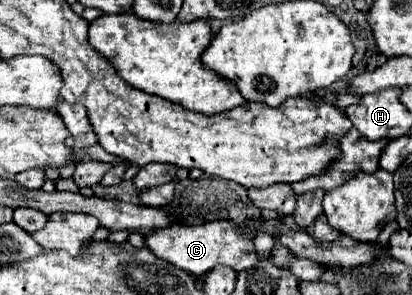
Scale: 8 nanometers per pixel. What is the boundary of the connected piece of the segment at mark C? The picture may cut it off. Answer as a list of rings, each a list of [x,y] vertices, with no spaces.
[[[214,220],[198,226],[174,224],[168,228],[152,230],[150,234],[144,236],[144,242],[146,248],[158,254],[158,258],[174,264],[176,268],[186,270],[192,276],[204,276],[216,264],[230,266],[232,270],[240,272],[250,266],[256,266],[260,260],[254,250],[254,234],[240,234],[238,230],[234,230],[234,226],[236,226],[234,222],[226,222],[226,220]]]

